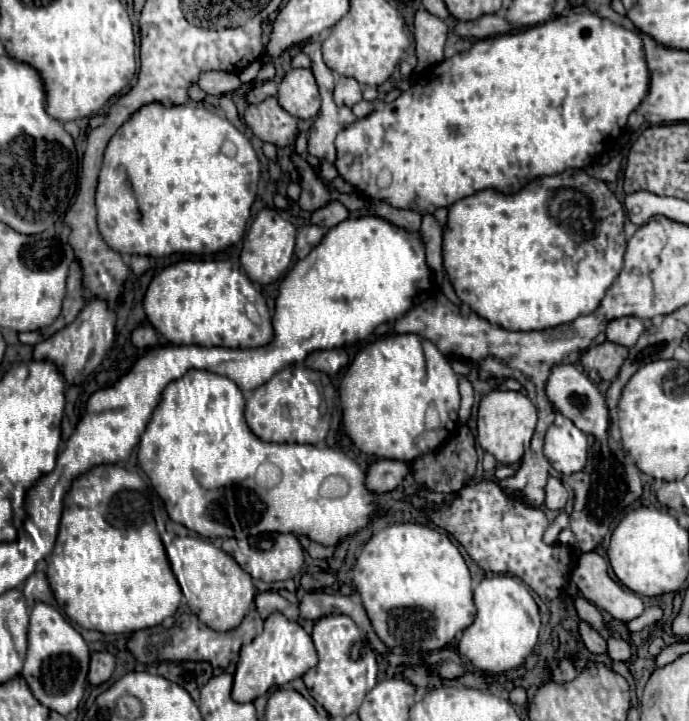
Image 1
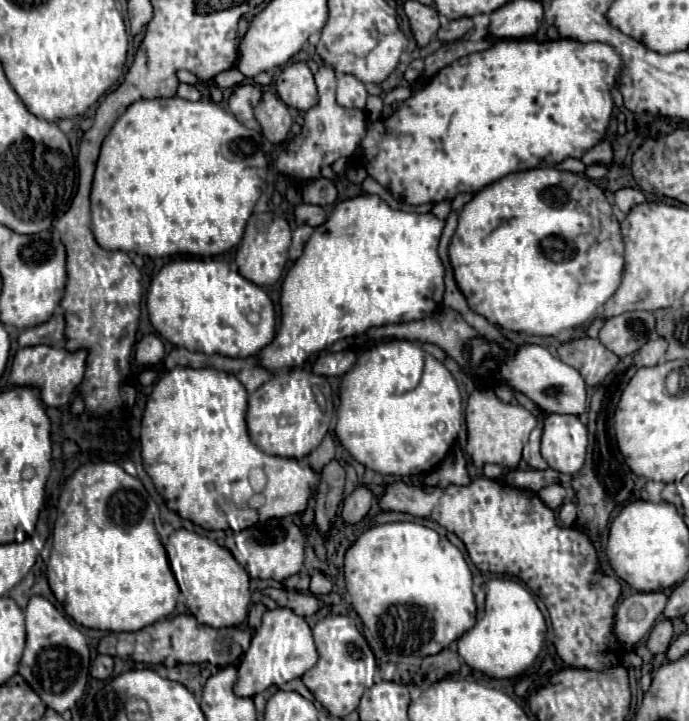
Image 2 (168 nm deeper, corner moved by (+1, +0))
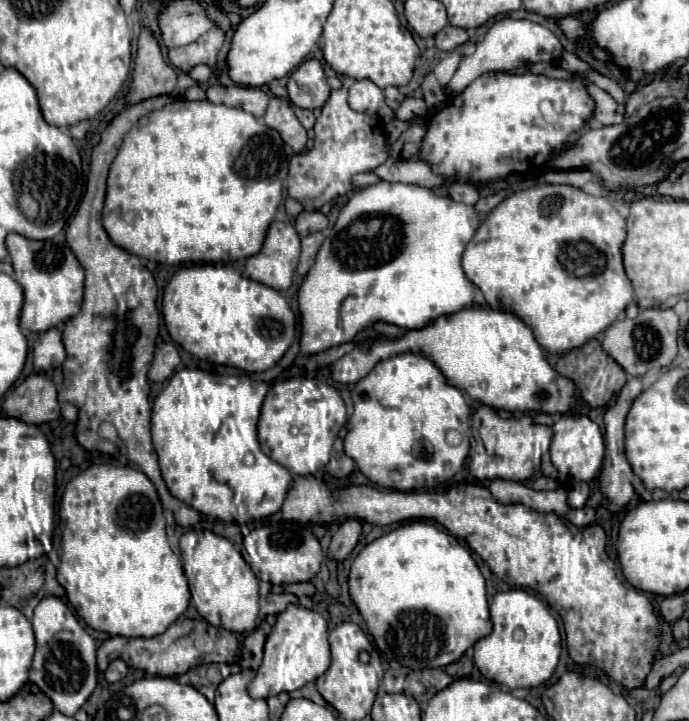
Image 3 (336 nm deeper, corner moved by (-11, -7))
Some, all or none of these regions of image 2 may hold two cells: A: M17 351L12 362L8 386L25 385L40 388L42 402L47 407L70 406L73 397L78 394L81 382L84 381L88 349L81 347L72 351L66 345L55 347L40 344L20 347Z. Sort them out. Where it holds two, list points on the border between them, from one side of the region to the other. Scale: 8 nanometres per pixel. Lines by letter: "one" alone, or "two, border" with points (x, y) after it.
A: one

